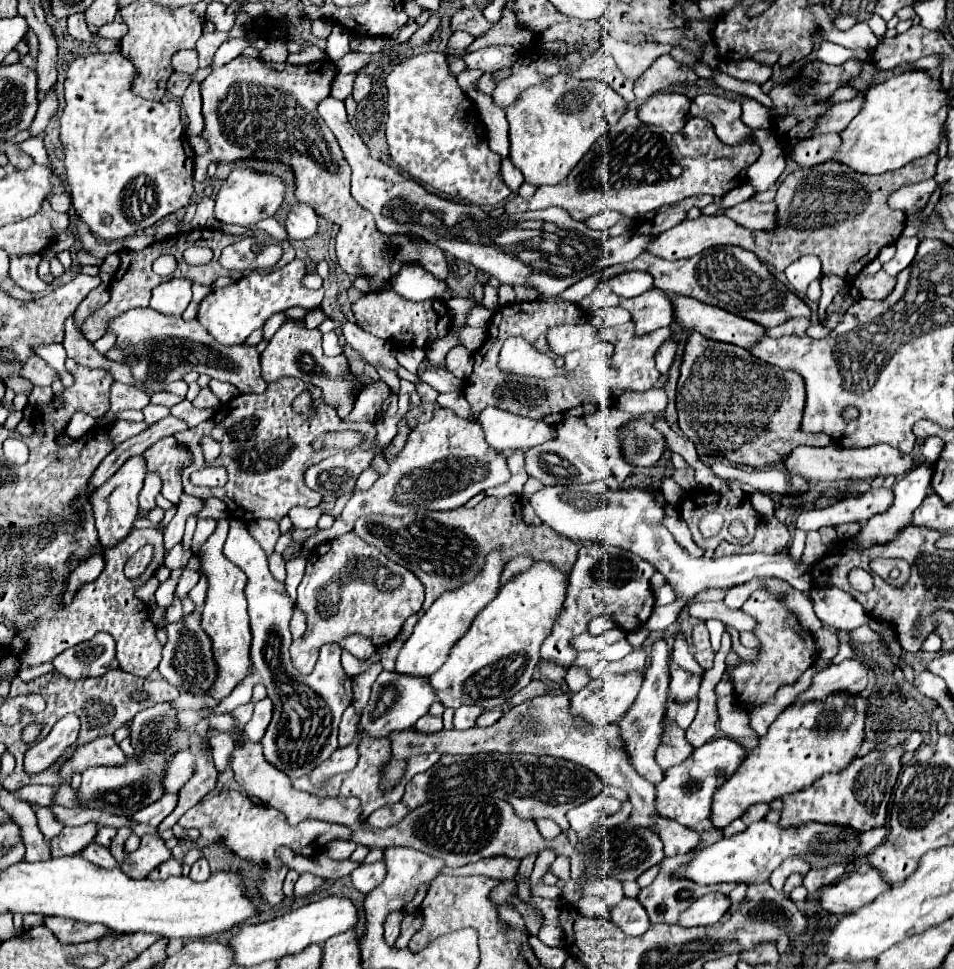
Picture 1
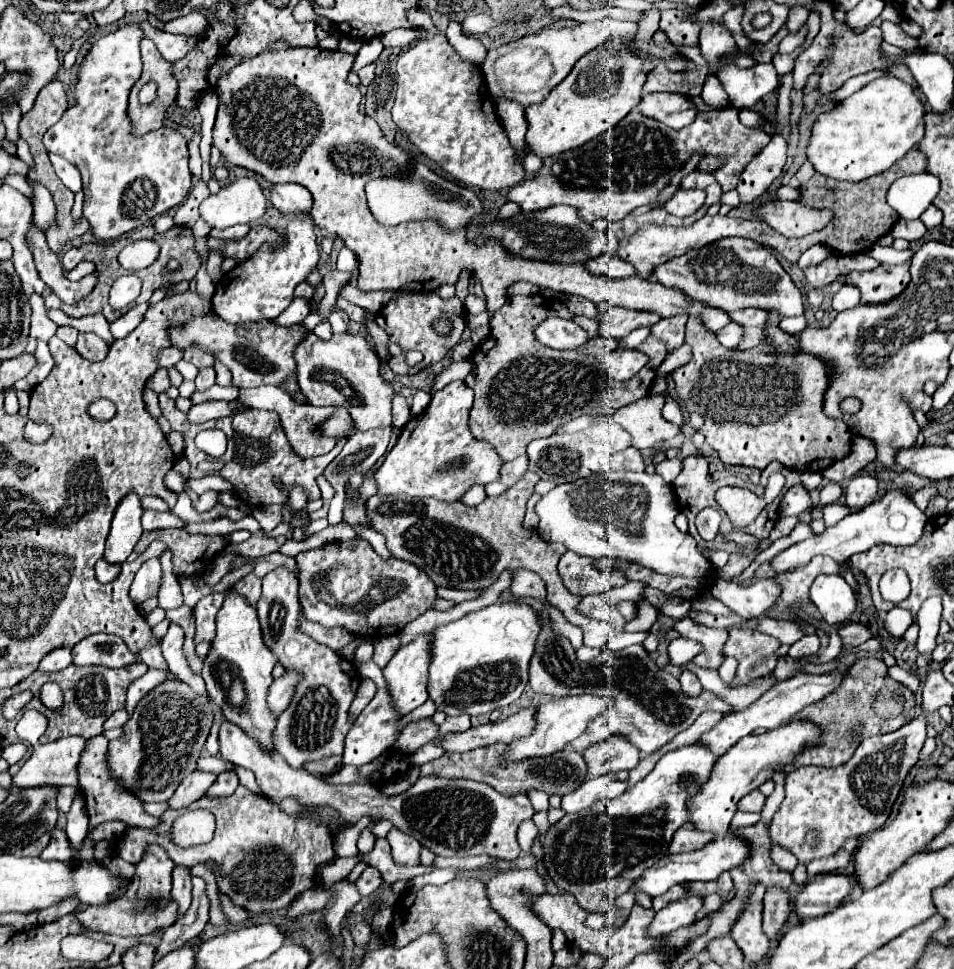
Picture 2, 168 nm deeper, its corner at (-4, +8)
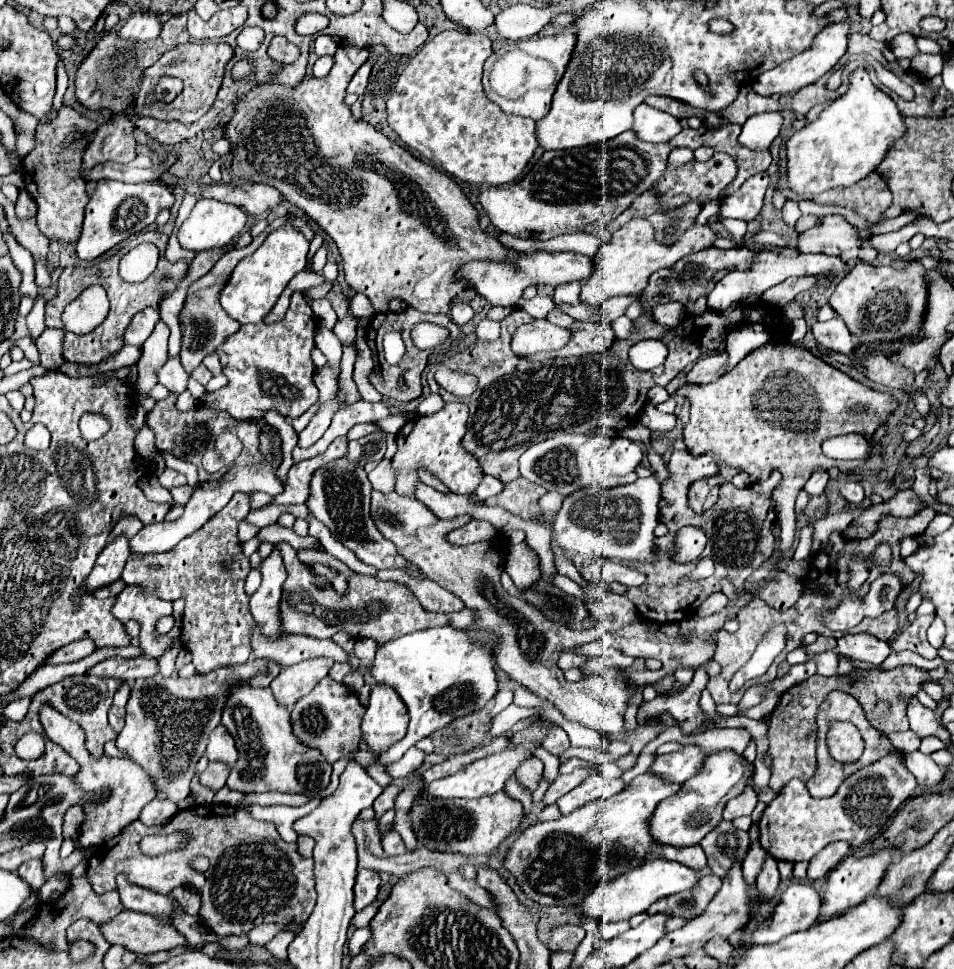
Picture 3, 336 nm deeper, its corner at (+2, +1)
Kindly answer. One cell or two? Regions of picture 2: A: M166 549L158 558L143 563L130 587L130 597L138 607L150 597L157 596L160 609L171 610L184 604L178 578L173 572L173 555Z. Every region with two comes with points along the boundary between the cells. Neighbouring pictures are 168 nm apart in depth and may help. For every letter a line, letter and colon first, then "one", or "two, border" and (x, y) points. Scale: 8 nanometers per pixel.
A: two, border (158, 557), (161, 580), (157, 595)

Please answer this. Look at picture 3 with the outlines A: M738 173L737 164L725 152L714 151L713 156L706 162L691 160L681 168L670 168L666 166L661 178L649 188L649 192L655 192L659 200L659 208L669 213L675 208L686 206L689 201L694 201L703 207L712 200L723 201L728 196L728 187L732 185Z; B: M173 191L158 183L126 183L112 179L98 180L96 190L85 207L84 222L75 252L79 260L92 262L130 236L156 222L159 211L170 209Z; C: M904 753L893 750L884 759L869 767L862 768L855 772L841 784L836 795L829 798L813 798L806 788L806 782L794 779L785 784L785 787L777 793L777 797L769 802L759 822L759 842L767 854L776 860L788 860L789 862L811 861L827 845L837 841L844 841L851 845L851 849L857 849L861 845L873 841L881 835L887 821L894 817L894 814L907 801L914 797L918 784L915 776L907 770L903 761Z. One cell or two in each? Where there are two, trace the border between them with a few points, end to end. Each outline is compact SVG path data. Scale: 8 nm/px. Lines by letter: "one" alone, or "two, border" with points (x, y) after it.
A: one
B: one
C: one

